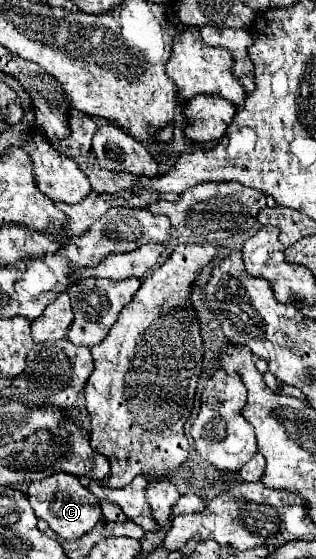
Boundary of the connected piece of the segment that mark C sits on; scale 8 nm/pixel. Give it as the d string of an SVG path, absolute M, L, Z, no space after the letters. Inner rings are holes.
M61 473L51 475L41 481L33 481L27 491L27 499L35 511L35 515L49 523L49 527L63 539L79 539L89 529L95 527L95 523L101 519L101 507L97 497L81 485L81 481L75 475Z

